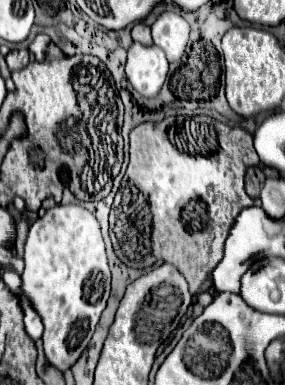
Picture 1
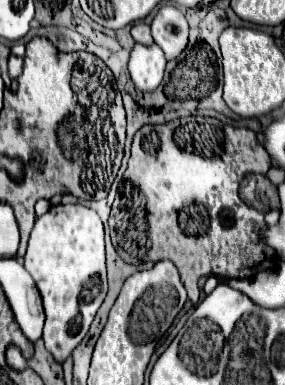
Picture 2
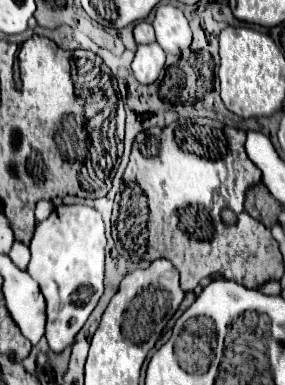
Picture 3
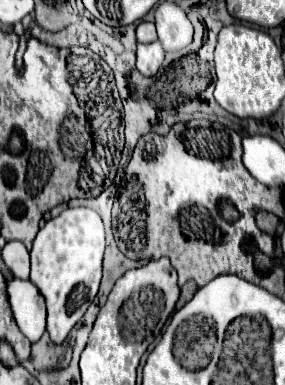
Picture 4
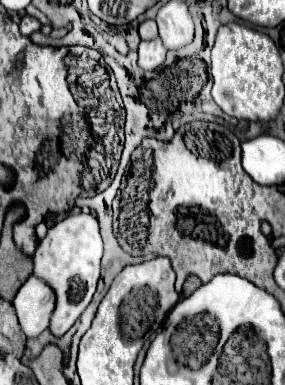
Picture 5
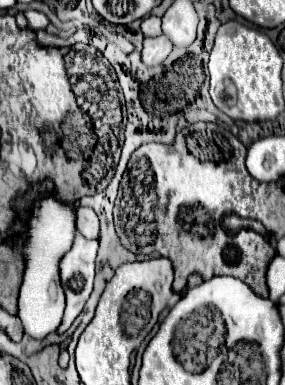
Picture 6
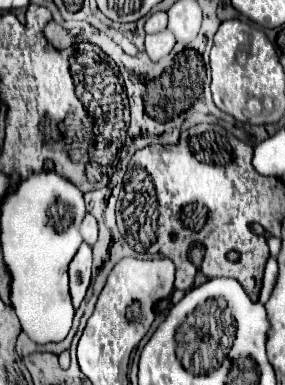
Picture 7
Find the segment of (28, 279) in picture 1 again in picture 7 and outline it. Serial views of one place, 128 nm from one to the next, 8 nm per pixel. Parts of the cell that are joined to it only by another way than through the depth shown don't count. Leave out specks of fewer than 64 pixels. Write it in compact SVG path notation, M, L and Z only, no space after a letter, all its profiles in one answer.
M82 244L70 264L70 294L74 308L80 306L90 286L90 268L92 268L92 248L88 244Z

